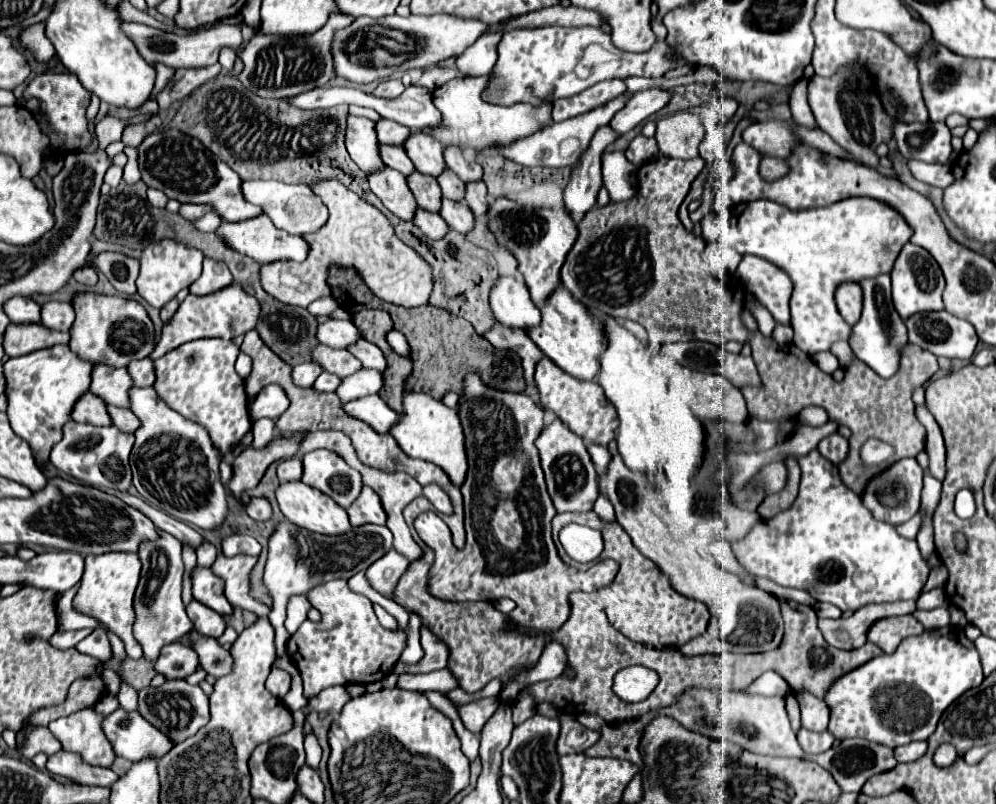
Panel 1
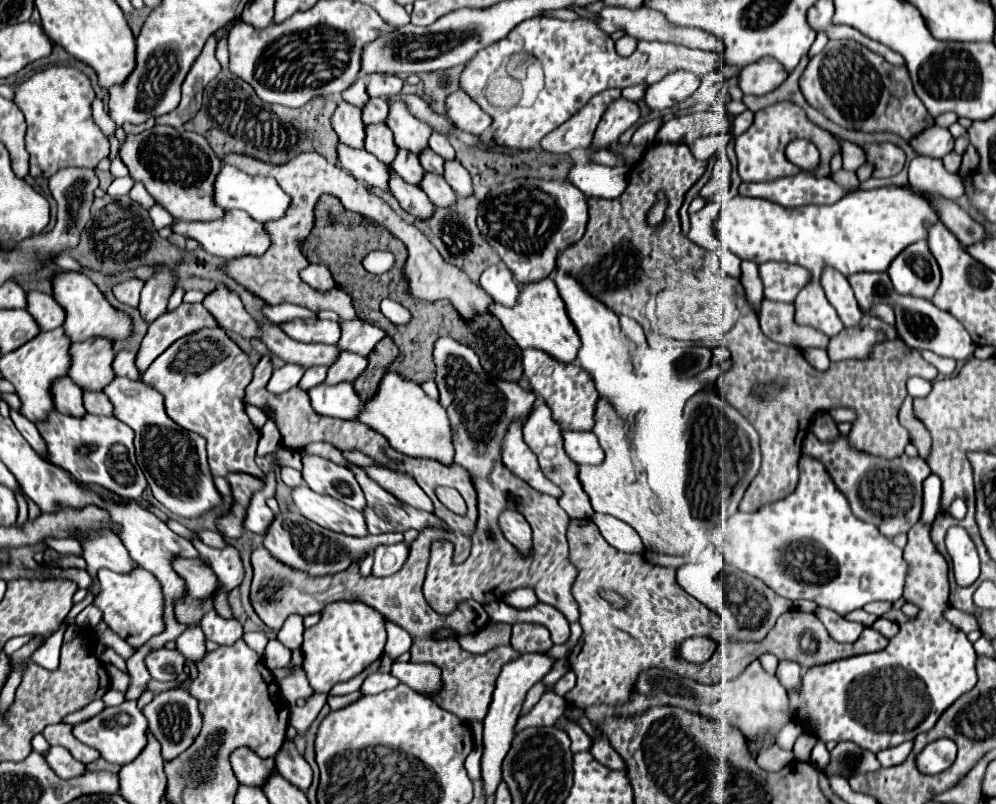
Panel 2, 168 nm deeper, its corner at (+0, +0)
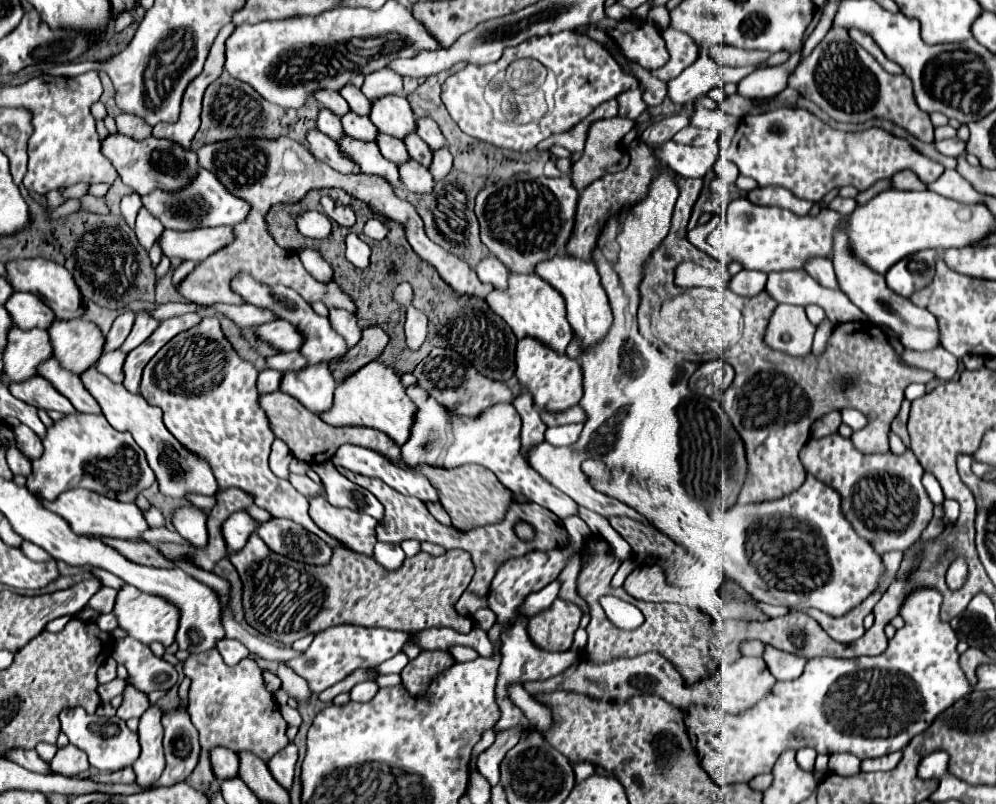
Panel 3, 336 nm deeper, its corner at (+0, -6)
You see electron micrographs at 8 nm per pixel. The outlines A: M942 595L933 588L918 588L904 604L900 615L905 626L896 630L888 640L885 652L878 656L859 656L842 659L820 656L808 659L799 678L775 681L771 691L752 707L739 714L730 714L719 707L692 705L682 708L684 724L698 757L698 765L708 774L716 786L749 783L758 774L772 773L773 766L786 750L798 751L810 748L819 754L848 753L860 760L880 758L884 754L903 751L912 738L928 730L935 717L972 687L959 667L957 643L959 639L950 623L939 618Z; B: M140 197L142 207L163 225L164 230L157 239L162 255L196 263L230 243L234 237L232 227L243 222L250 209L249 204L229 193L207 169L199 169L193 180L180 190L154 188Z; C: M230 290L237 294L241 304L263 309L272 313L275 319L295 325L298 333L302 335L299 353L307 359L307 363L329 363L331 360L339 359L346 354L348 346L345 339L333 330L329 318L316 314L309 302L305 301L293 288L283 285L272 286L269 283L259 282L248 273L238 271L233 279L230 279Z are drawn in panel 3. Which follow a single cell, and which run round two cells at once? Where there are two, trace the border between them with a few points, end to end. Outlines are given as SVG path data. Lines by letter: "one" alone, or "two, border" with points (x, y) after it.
A: one
B: two, border (231, 227), (229, 225), (218, 225), (188, 230), (164, 229)
C: one

